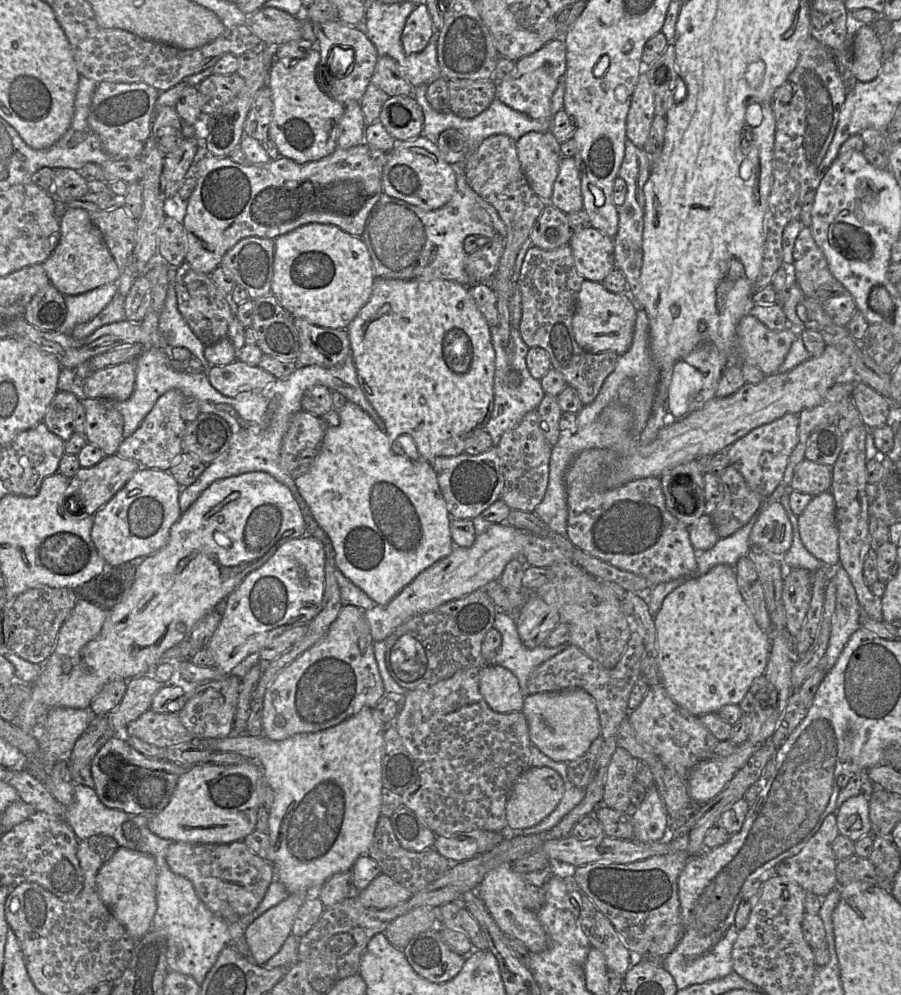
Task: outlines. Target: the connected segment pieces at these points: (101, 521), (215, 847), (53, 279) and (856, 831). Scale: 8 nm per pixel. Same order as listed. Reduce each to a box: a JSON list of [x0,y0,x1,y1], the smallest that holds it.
[[91,467,182,567],[166,841,275,917],[42,208,120,296],[837,796,872,842]]

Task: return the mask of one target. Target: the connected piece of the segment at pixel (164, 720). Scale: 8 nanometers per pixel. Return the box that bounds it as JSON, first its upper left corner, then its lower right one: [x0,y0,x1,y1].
[123,709,193,749]

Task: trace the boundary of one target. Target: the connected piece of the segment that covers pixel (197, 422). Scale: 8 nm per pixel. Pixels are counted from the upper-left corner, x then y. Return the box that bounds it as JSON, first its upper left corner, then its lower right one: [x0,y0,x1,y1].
[182,413,231,465]

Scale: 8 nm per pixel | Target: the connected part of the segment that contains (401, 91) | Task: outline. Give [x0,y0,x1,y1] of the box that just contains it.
[371,55,415,96]

